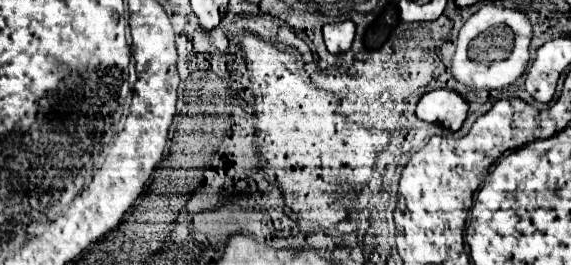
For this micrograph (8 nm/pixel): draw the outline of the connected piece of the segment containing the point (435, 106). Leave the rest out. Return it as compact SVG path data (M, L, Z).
M433 90L417 102L417 118L431 124L441 124L451 132L457 132L467 118L467 102L453 90Z

